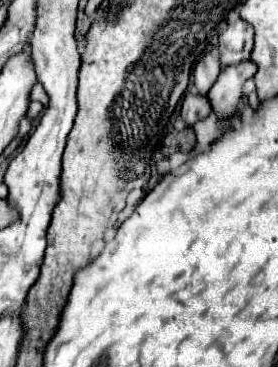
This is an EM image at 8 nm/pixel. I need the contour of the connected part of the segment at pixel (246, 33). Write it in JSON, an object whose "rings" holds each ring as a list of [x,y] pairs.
{"rings":[[[238,19],[234,23],[228,23],[218,43],[222,67],[230,67],[230,65],[248,61],[252,53],[252,41],[254,41],[254,29],[246,21]]]}

